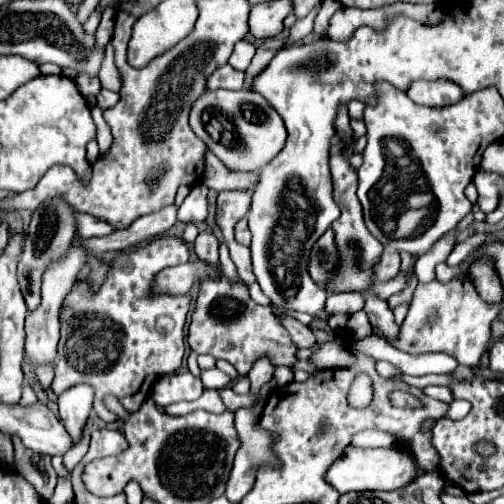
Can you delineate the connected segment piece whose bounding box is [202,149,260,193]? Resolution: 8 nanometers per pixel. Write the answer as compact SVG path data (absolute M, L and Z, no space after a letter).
M210 149L204 153L204 185L208 189L220 191L244 191L244 189L254 189L258 185L258 175L256 171L232 171L228 169L216 155L212 155Z

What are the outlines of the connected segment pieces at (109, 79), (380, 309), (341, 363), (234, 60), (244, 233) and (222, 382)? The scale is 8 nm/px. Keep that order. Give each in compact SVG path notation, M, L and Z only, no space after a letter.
M108 43L106 47L106 57L104 57L104 67L100 69L100 75L98 75L100 83L104 89L110 89L110 91L120 91L122 87L122 75L114 63L114 47L112 43Z
M368 295L364 311L366 311L368 319L370 319L370 325L374 329L378 329L388 343L392 343L398 337L398 327L394 325L394 315L388 309L386 301L382 301L382 299L374 297L374 295Z
M326 343L312 355L312 361L320 369L336 369L336 367L350 367L356 359L346 349L338 347L336 343Z
M238 41L236 47L234 47L234 51L232 51L232 55L230 55L228 63L232 67L236 67L238 71L246 71L248 65L250 65L250 61L252 61L252 57L254 57L254 51L256 51L256 47L252 43Z
M242 217L236 223L236 241L242 243L242 245L248 245L250 243L250 231L248 231L248 219L246 217Z
M206 369L202 371L202 383L206 389L224 389L230 383L230 377L226 377L222 371L218 369Z

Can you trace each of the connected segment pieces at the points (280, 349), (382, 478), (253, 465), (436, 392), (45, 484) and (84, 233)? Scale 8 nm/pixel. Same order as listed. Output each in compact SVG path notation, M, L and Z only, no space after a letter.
M224 275L220 279L206 279L200 283L196 309L190 323L190 349L196 355L208 353L214 359L226 359L240 375L246 375L260 355L270 355L276 365L292 367L298 363L298 347L272 313L272 307L254 303L244 285L230 285Z
M348 445L344 455L336 459L326 471L326 483L338 493L348 491L394 491L408 485L414 479L416 463L408 451L400 449L358 449Z
M262 403L236 411L236 431L242 441L242 447L236 453L234 467L226 483L224 495L230 503L240 503L242 497L252 489L254 473L260 465L278 465L278 459L270 451L272 437L264 429L256 427L260 413Z
M424 387L424 395L434 397L438 401L444 401L444 403L450 403L452 401L452 395L448 393L446 387Z
M17 436L12 437L16 471L36 489L42 499L48 499L56 487L56 473L50 465L50 457L36 455L26 448Z
M76 213L76 221L80 227L80 237L104 237L116 231L110 223L88 213Z

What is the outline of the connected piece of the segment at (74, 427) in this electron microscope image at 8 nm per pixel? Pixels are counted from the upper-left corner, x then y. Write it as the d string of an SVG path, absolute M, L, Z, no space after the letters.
M74 385L58 395L58 407L60 407L60 419L74 441L80 439L82 427L92 411L92 397L94 389L90 385Z

